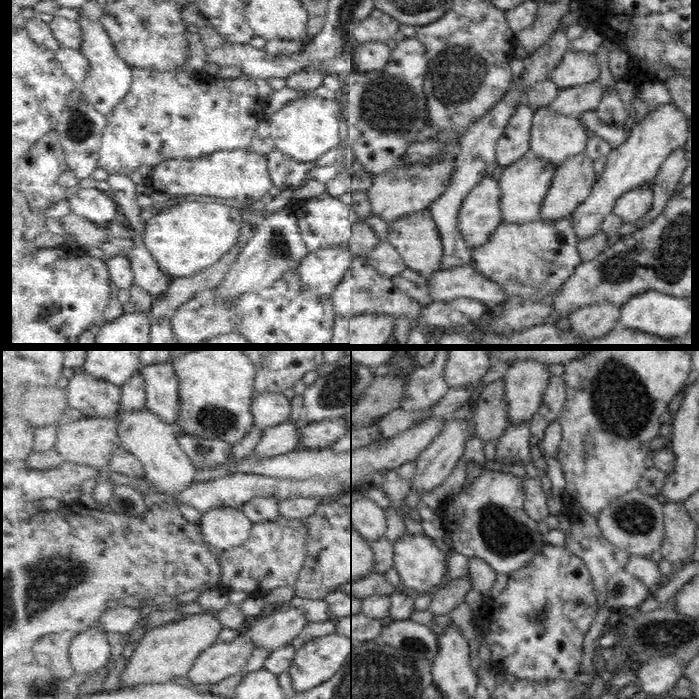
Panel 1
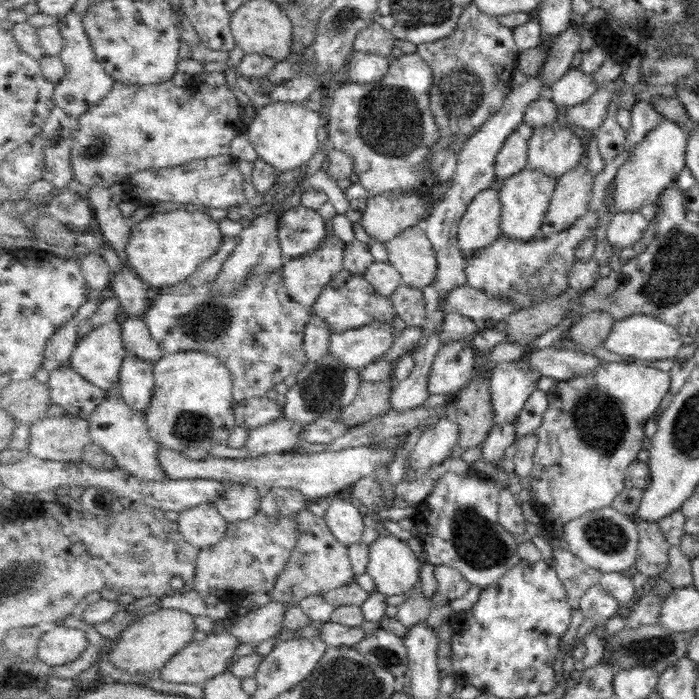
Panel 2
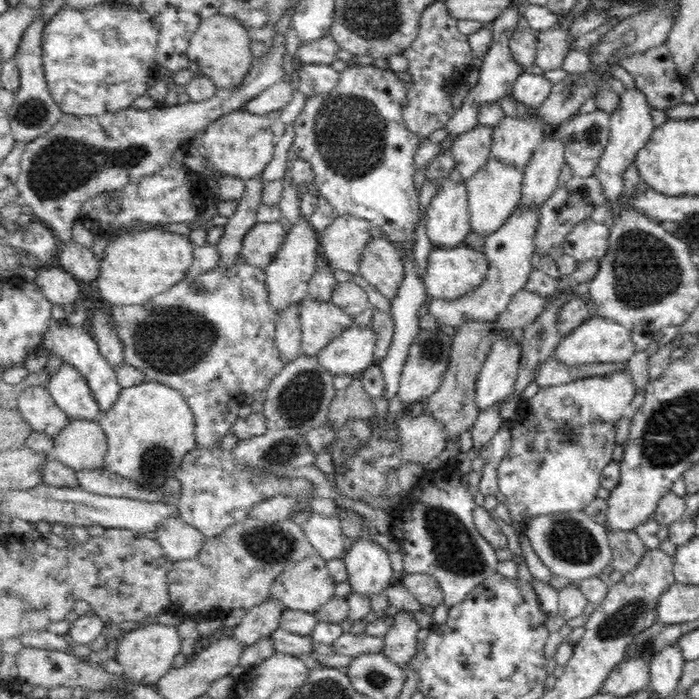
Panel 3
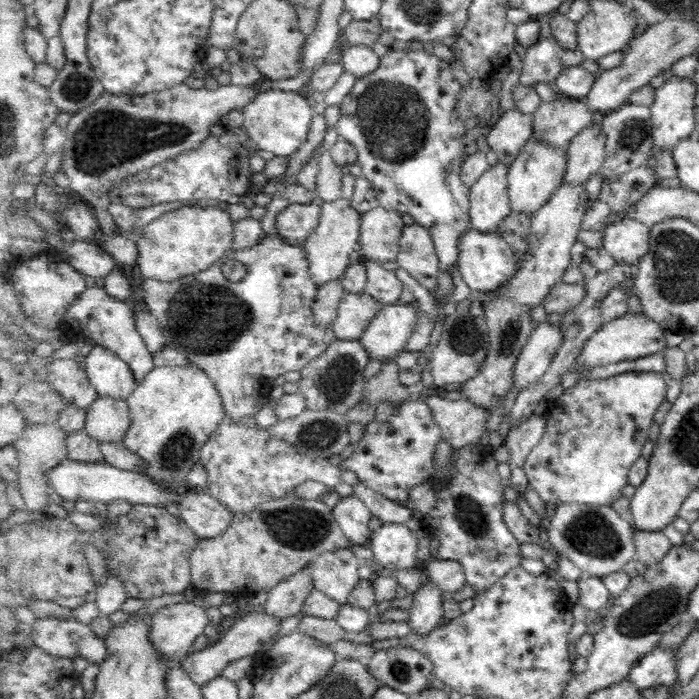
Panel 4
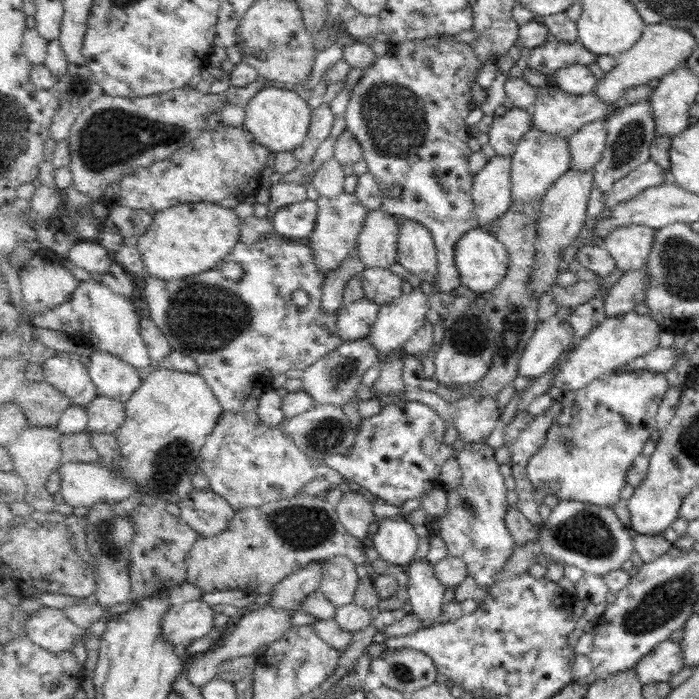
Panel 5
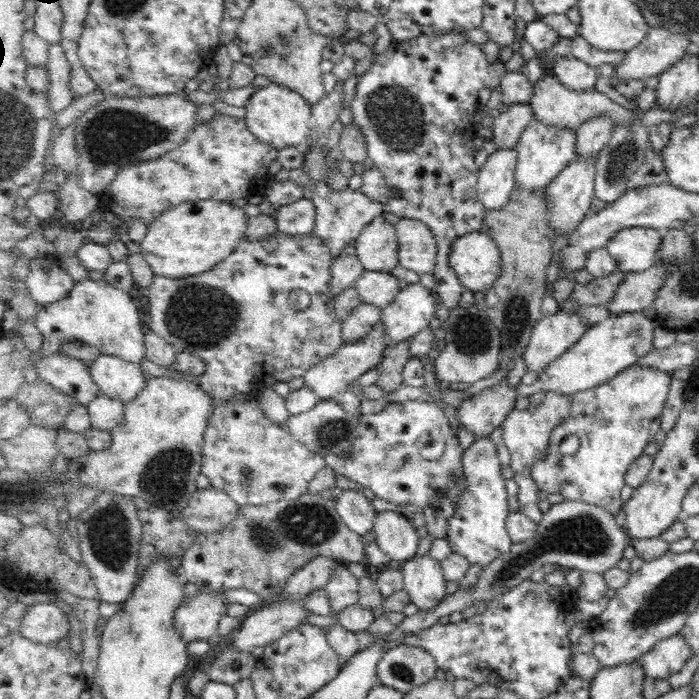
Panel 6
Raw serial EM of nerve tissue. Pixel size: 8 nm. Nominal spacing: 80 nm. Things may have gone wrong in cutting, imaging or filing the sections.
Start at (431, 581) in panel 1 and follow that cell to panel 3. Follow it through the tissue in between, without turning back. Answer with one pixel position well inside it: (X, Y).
(369, 564)

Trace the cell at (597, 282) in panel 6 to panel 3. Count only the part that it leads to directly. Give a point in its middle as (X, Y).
(526, 307)

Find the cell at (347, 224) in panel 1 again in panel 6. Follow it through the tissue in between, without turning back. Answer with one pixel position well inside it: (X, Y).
(300, 218)

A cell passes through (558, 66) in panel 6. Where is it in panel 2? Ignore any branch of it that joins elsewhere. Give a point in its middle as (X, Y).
(575, 87)

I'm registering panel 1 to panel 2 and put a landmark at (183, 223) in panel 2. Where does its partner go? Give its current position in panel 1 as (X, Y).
(206, 214)

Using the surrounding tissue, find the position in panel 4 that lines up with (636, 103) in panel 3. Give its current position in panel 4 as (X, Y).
(678, 100)

